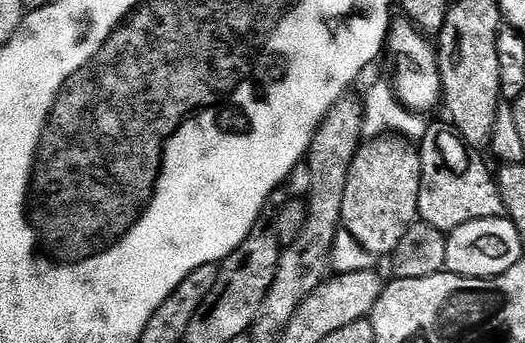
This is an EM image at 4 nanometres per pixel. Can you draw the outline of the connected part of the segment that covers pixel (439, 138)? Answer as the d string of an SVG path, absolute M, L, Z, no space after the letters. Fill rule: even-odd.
M444 124L431 126L426 131L425 138L419 141L421 186L417 216L448 235L463 227L463 223L504 217L506 211L494 170L489 170L488 163L481 158L484 156L478 150L466 145L452 124Z

